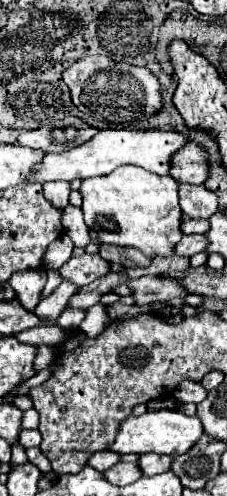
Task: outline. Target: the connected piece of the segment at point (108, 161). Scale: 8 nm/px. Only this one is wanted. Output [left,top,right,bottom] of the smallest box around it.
[31,127,189,181]

